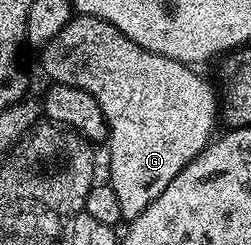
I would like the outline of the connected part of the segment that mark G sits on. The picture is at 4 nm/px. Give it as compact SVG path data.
M72 16L71 22L51 42L42 46L39 61L43 69L56 85L68 85L74 89L85 91L95 97L101 107L103 119L109 130L105 148L111 152L111 162L107 169L111 172L109 183L113 191L117 191L117 199L121 206L121 215L130 219L141 215L173 179L189 164L205 147L211 144L216 136L215 121L221 117L221 97L215 89L199 74L198 68L180 61L169 59L165 55L157 55L153 51L145 51L133 39L129 39L113 23L102 21L96 17Z

